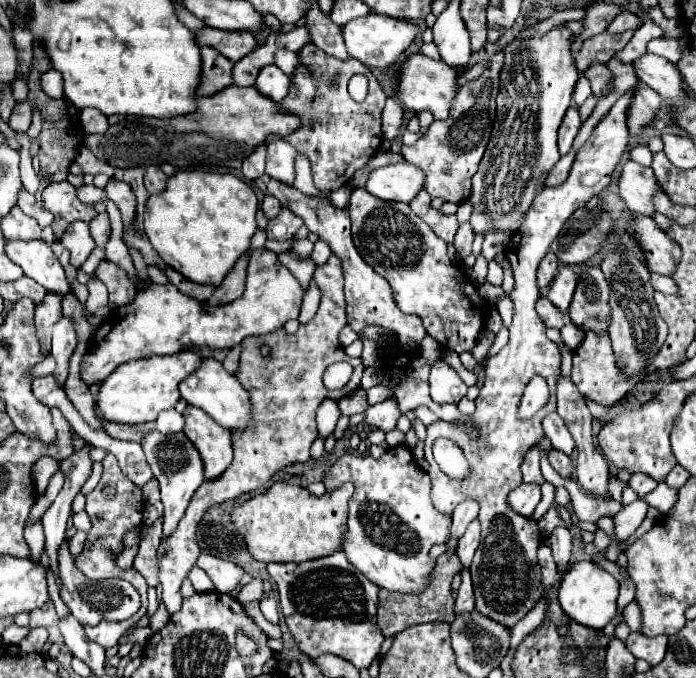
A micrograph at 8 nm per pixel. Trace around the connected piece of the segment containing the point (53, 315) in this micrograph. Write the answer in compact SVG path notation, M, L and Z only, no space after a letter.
M48 293L44 301L36 307L34 315L34 325L36 325L36 335L42 347L44 355L50 355L50 341L52 341L52 325L62 317L62 297L56 297L56 293Z

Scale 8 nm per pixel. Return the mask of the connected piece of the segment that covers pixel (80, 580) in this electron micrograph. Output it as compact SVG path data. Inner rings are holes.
M64 541L58 549L58 571L60 571L60 597L70 609L70 613L82 625L98 625L102 620L123 621L140 609L140 595L128 581L122 581L122 579L92 581L84 577L84 573L80 573L74 565L74 557L68 549L68 541Z

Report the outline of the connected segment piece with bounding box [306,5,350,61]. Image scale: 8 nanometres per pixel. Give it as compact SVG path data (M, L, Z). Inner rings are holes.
M314 5L310 9L310 13L306 15L306 27L310 29L314 45L318 49L322 49L326 55L332 55L332 57L342 59L342 61L350 59L346 53L344 39L342 39L342 29L338 25L334 25L332 19L322 15L318 5Z

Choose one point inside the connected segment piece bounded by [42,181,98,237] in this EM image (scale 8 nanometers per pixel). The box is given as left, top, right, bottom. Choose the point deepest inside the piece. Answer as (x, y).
(60, 199)

